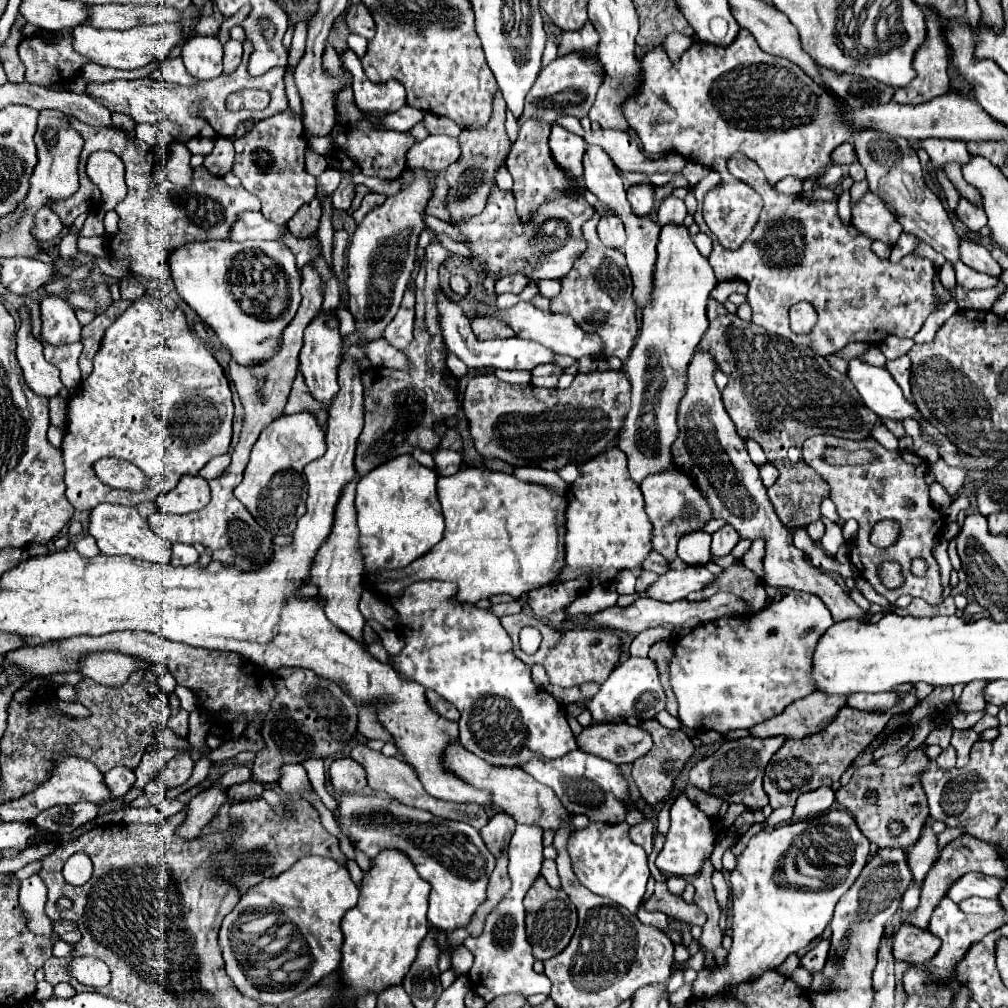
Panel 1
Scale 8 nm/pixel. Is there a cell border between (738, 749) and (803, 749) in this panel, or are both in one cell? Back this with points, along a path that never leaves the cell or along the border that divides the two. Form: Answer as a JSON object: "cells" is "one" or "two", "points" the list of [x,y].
{"cells":"two","points":[[770,804],[769,797],[765,794],[762,783],[765,770],[772,757],[788,739]]}

